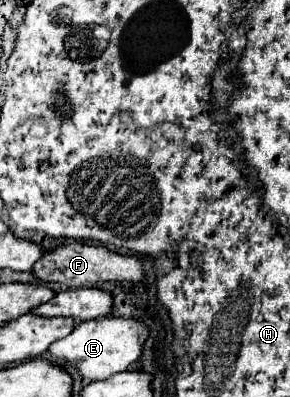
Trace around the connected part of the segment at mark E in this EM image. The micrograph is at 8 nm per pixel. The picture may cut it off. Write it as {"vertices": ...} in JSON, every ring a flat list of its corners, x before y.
{"vertices":[[101,317,75,325,75,329,67,337,51,343,49,353,57,359,65,359,67,363,75,365,83,381,99,381,133,365,141,355,141,345,145,339,147,327,143,323,121,317]]}

